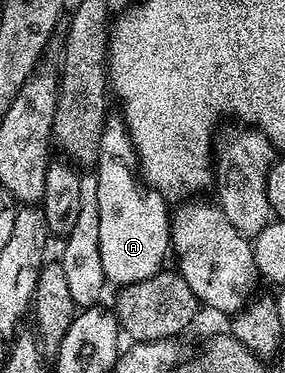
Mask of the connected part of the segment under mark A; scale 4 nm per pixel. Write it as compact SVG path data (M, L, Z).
M111 117L103 128L97 160L97 208L100 213L100 253L108 284L126 285L153 277L169 259L171 215L168 200L137 177L135 147L122 118Z

